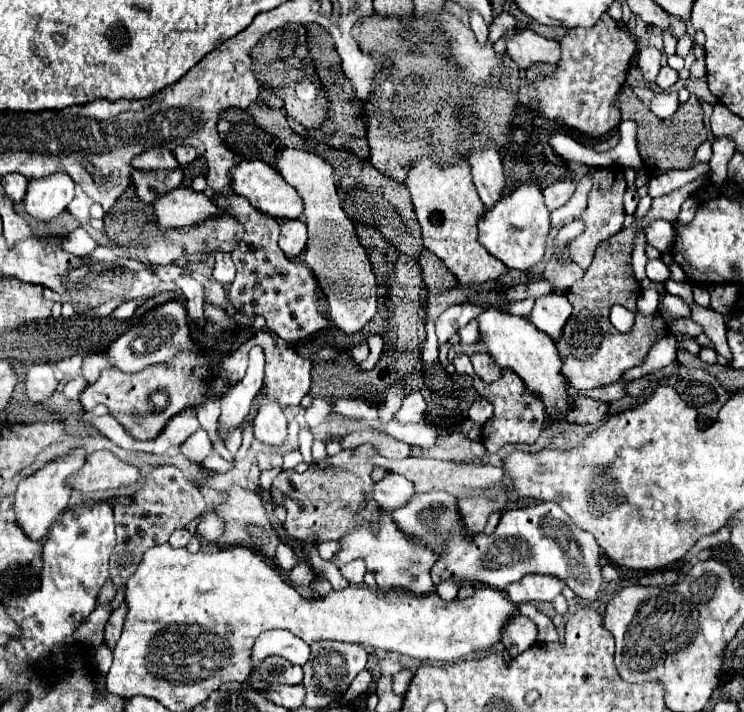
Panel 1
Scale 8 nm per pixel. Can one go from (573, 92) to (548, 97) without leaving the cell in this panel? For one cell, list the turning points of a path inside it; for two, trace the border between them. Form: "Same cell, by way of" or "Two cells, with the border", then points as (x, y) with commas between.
Same cell, by way of (560, 91)

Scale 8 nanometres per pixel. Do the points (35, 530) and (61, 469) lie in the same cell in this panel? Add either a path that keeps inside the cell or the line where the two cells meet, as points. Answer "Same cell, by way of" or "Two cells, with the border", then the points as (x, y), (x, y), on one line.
Same cell, by way of (43, 500)

